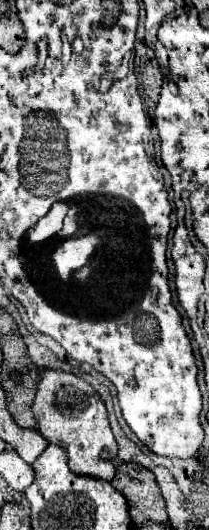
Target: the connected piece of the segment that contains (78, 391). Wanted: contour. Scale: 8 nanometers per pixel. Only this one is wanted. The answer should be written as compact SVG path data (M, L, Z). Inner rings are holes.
M46 370L42 380L38 382L32 412L38 420L40 434L48 442L62 446L66 450L68 466L72 472L100 478L100 480L114 478L118 444L108 426L106 406L102 398L96 394L96 390L86 380L74 374L68 374L68 372Z

